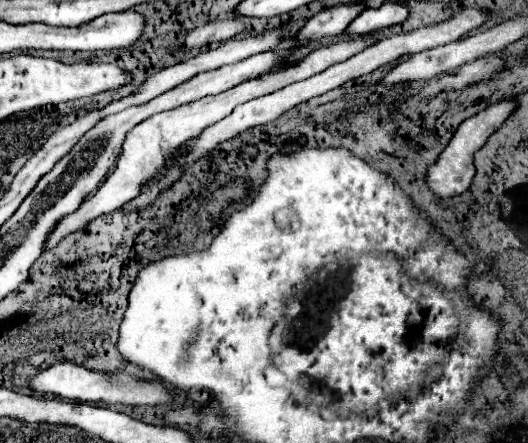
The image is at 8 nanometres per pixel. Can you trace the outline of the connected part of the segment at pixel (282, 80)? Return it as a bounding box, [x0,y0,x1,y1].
[46,38,372,250]

